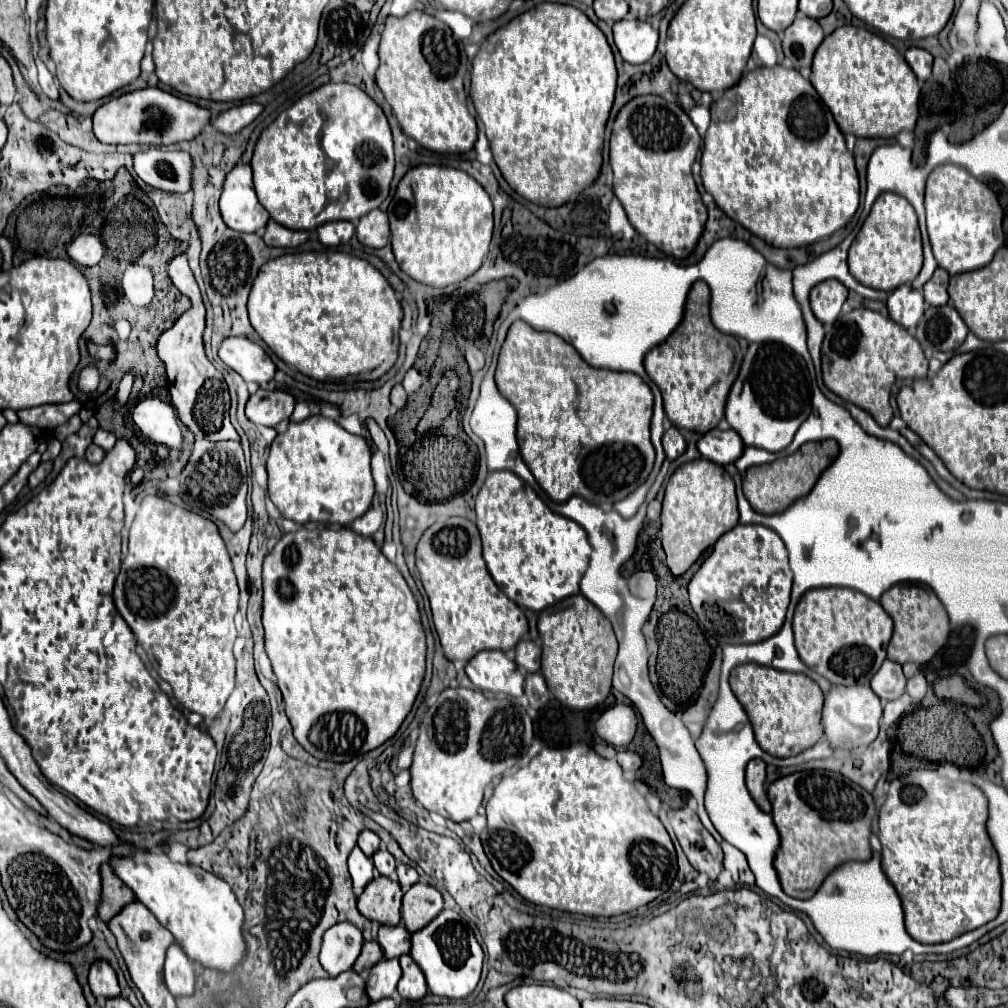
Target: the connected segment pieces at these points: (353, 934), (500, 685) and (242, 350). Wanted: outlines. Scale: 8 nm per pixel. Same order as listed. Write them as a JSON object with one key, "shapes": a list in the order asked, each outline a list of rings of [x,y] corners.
{"shapes":[[[[344,921],[332,925],[322,937],[320,965],[332,977],[348,971],[354,965],[354,959],[360,955],[362,943],[362,933],[352,923]]],[[[480,651],[468,661],[466,675],[485,697],[488,692],[506,693],[511,697],[524,693],[524,675],[504,651]]],[[[246,337],[224,339],[218,355],[248,383],[268,383],[276,373],[276,365],[266,355],[266,351]]]]}

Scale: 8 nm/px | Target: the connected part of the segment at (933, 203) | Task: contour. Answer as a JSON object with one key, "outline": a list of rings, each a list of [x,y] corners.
{"outline":[[[958,165],[936,167],[926,181],[926,223],[934,257],[950,275],[984,267],[1004,243],[1002,207],[996,193]]]}

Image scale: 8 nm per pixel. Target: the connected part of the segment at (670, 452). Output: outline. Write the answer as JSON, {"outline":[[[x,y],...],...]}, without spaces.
{"outline":[[[670,427],[670,429],[664,433],[662,445],[664,445],[666,457],[668,457],[670,461],[674,461],[676,457],[680,457],[680,455],[686,451],[686,439],[682,437],[682,433],[680,433],[678,427]]]}

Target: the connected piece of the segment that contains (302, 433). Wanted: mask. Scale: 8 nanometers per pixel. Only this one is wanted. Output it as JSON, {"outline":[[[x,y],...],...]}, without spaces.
{"outline":[[[312,415],[302,423],[290,423],[286,431],[278,433],[274,443],[270,445],[268,455],[268,495],[272,503],[280,509],[282,517],[292,519],[296,523],[330,523],[348,527],[354,519],[362,517],[374,497],[374,479],[370,471],[370,445],[364,437],[352,435],[342,429],[336,421],[326,419],[322,415]]]}

